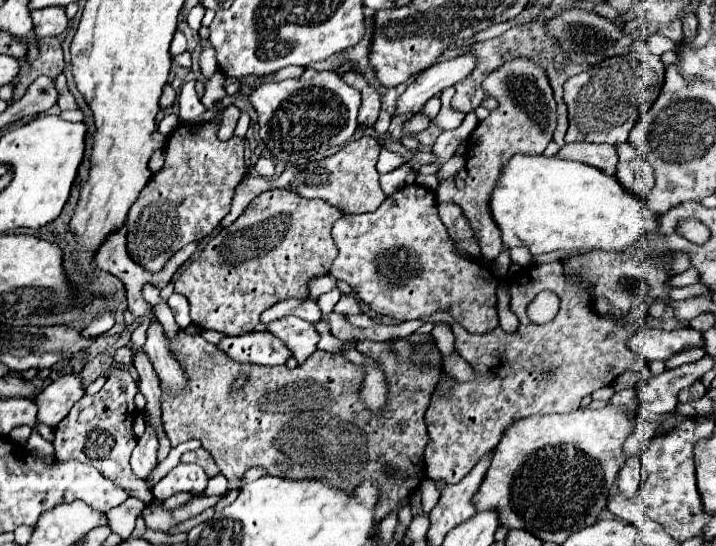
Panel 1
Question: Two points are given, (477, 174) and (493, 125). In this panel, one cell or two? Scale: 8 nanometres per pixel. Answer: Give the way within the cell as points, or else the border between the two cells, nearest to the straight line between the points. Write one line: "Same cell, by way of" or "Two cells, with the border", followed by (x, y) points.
Same cell, by way of (487, 168)

